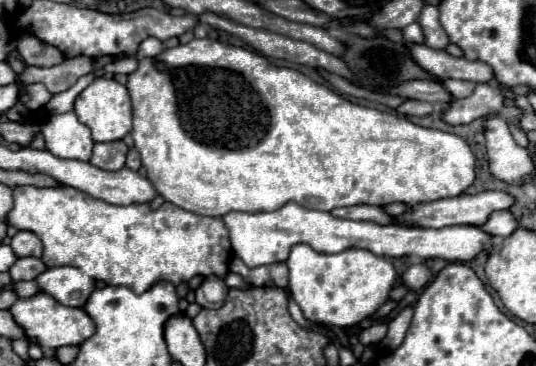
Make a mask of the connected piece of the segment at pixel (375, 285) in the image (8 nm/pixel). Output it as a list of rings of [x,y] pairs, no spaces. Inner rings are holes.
[[[297,244],[285,262],[289,266],[289,290],[303,310],[303,316],[309,322],[323,322],[339,328],[357,326],[363,318],[371,316],[383,302],[387,302],[389,290],[397,278],[397,272],[387,258],[361,248],[323,254],[309,244]]]

